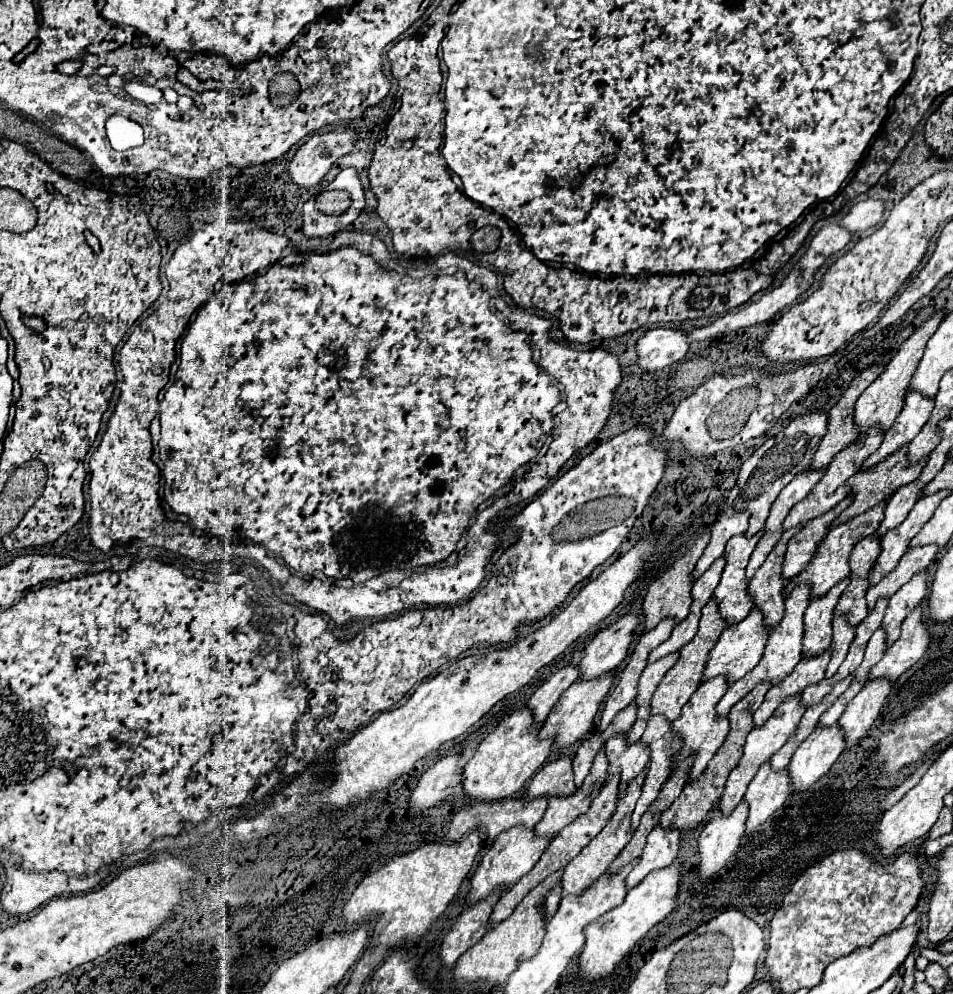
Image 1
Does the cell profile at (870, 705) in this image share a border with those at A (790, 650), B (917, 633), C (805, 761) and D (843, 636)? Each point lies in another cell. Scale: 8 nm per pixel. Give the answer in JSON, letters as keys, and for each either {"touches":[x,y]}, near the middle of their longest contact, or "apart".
{"A":"apart","B":{"touches":[881,679]},"C":{"touches":[841,735]},"D":"apart"}

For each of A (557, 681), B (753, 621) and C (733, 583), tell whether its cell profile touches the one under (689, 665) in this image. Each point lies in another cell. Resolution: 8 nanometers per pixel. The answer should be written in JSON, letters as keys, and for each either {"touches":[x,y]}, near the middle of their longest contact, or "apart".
{"A":"apart","B":{"touches":[709,652]},"C":{"touches":[719,612]}}

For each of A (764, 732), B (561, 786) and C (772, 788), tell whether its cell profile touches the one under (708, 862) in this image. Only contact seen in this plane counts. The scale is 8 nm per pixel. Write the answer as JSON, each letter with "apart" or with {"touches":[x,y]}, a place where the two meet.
{"A":{"touches":[728,813]},"B":"apart","C":{"touches":[746,815]}}

